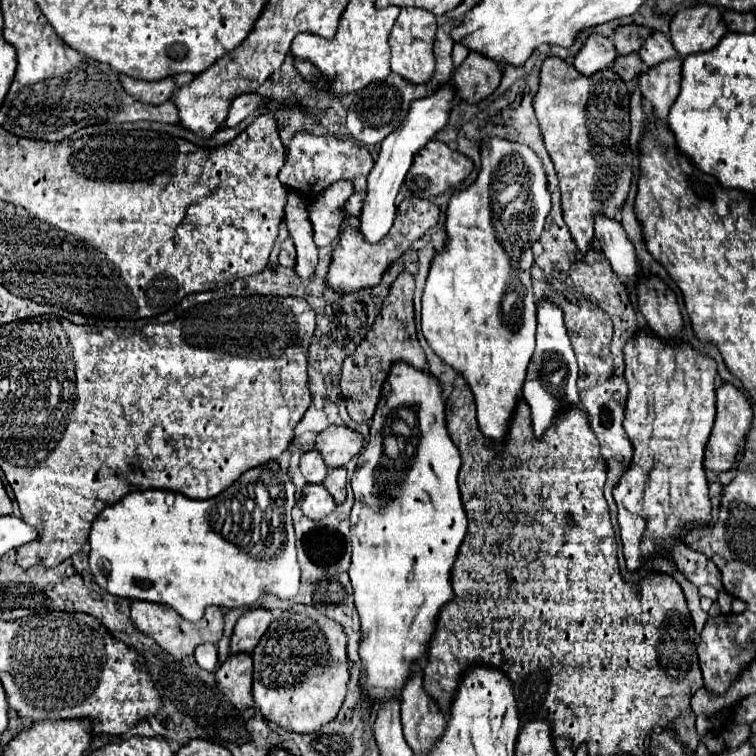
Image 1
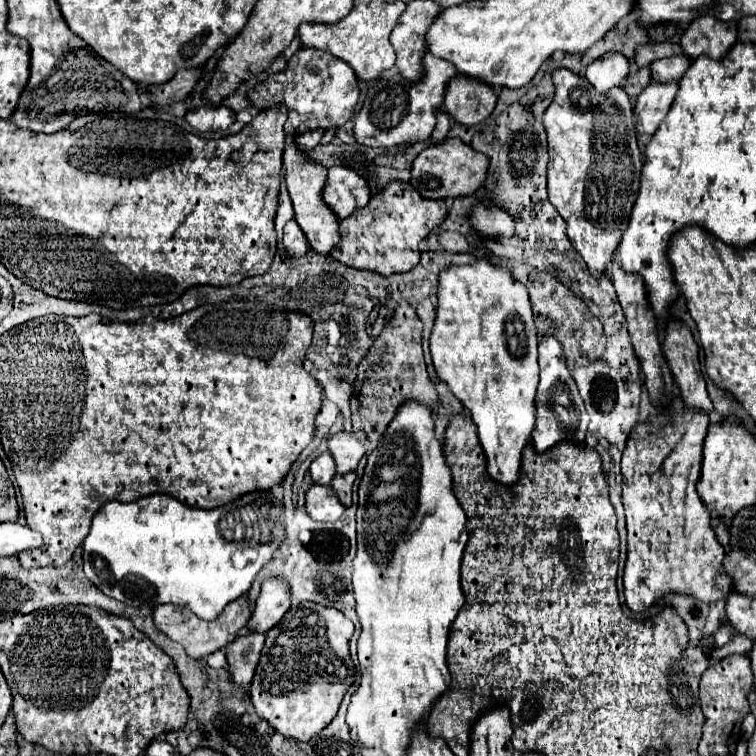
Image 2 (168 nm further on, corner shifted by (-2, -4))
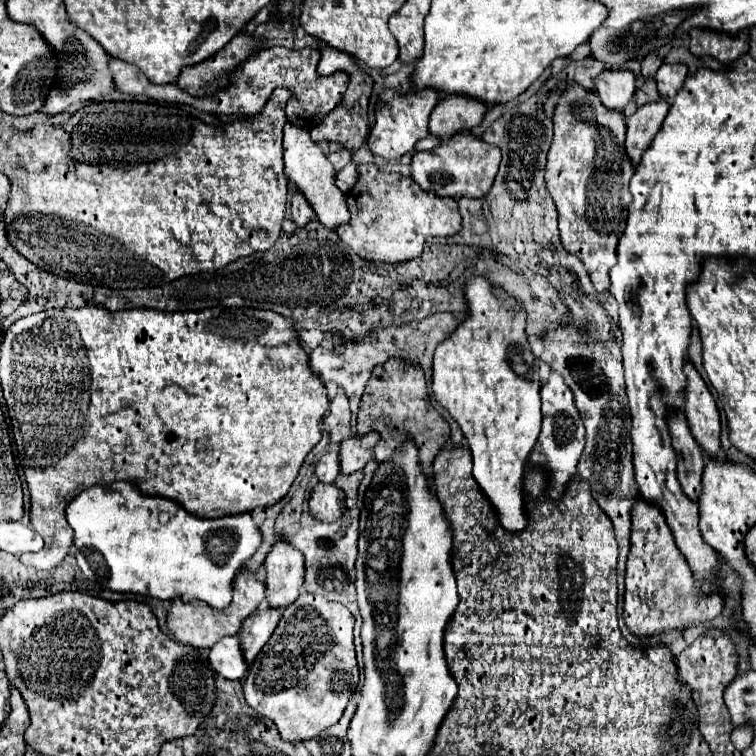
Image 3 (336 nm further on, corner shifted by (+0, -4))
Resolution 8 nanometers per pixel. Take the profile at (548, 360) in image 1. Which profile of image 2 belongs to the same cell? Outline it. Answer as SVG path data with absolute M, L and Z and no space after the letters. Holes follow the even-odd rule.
M545 336L539 342L539 366L541 366L541 382L537 388L537 426L533 430L533 448L535 452L547 452L559 442L583 444L585 430L589 424L589 414L583 406L579 390L575 386L573 376L567 370L563 358L563 346L557 338Z

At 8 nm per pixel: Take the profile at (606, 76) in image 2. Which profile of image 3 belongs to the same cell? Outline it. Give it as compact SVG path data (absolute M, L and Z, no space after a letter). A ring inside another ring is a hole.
M605 70L597 76L595 86L605 108L623 110L635 92L635 74L631 70Z

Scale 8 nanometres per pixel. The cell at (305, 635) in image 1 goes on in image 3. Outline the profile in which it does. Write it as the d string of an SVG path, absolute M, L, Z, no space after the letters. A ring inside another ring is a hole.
M315 594L299 596L283 616L243 678L247 704L275 722L287 742L311 740L333 726L359 682L353 646L353 614L339 602Z

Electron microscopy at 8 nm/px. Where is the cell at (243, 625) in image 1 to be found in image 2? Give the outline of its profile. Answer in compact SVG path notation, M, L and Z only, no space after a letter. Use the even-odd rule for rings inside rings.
M269 576L261 584L261 594L257 598L253 616L249 620L249 630L267 632L275 626L283 614L291 608L291 590L287 580L281 576Z

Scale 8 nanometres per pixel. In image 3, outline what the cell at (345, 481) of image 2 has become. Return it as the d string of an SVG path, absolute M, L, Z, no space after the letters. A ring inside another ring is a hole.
M353 472L353 474L349 474L349 476L339 474L337 480L335 480L335 486L345 492L347 508L351 508L351 506L355 504L355 496L357 496L357 488L359 488L361 478L363 478L363 472Z

